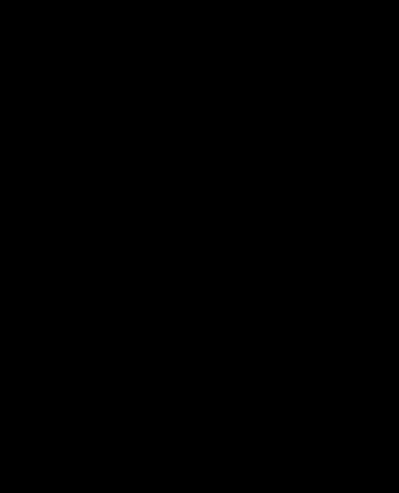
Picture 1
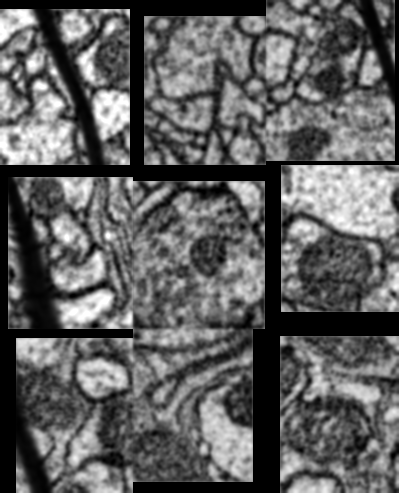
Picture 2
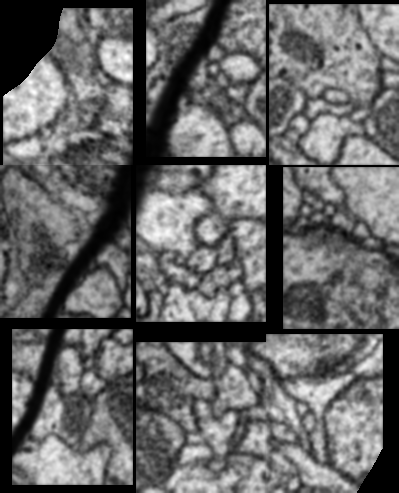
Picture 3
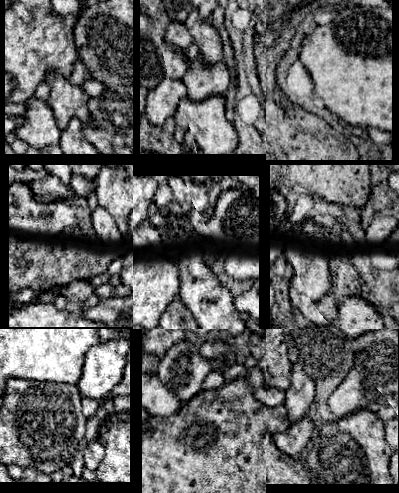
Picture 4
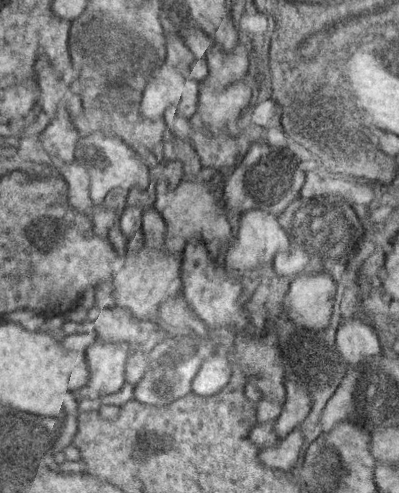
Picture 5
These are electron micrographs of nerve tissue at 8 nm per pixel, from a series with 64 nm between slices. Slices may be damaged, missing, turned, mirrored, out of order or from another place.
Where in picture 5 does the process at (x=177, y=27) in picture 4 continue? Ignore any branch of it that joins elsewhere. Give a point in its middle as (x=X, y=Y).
(x=177, y=52)

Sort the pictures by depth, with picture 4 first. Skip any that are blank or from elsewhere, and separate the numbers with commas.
4, 3, 5, 2

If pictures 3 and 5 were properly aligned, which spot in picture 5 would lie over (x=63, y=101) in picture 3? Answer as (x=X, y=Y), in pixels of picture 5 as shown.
(x=385, y=283)

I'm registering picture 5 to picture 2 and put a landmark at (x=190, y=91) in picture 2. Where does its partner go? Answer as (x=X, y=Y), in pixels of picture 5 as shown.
(x=11, y=71)

